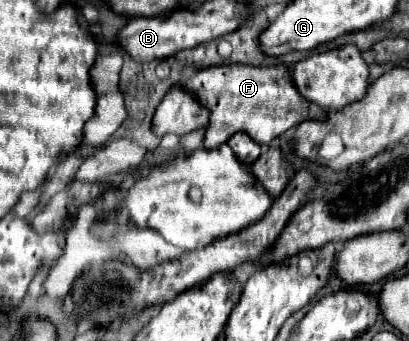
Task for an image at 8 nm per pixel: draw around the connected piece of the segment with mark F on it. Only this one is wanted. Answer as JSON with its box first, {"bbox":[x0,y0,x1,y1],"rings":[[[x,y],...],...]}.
{"bbox":[183,64,325,148],"rings":[[[219,64],[191,72],[183,82],[183,88],[189,90],[211,112],[203,146],[217,148],[235,132],[249,134],[257,144],[269,144],[303,120],[323,120],[325,110],[301,98],[295,84],[285,80],[285,74],[285,66],[255,68],[245,64]]]}

